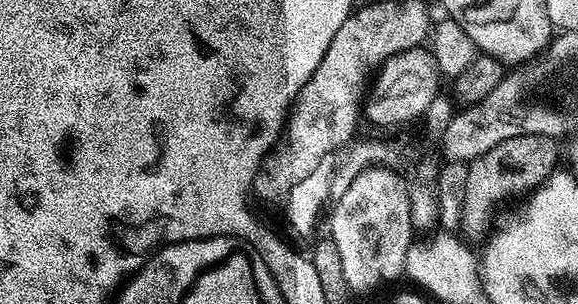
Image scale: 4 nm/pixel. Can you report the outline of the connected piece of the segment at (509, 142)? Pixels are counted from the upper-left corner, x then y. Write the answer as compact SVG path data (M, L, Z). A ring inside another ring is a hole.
M515 135L515 139L503 139L503 143L491 147L491 151L468 162L467 195L463 203L465 221L471 223L483 220L485 212L508 193L523 195L541 185L558 166L557 145L559 141L556 137Z

